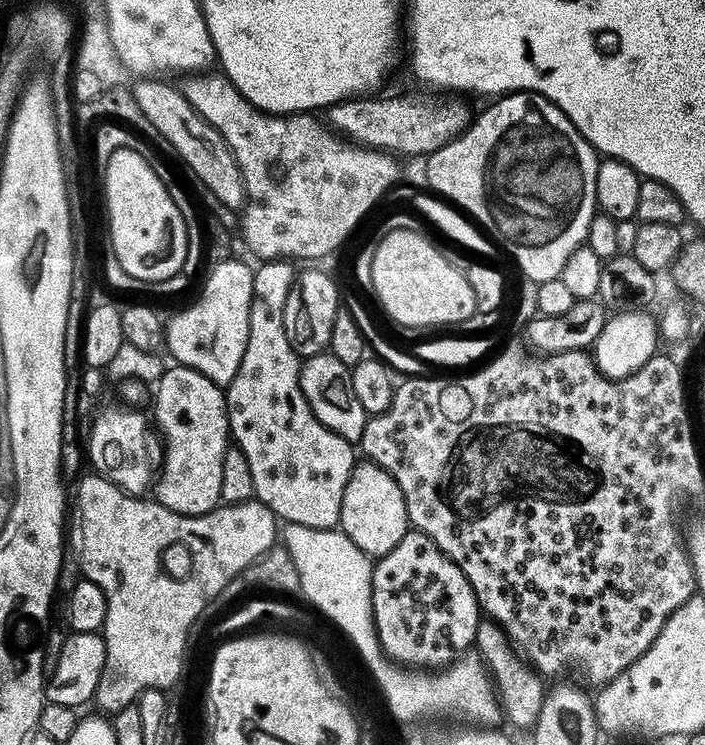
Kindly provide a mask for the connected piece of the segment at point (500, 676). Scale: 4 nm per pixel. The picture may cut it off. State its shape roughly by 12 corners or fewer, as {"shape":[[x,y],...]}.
{"shape":[[481,619],[475,653],[501,713],[531,729],[546,688],[496,621]]}

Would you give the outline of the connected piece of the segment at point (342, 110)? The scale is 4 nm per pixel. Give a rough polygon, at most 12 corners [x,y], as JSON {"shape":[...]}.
{"shape":[[400,96],[326,109],[353,144],[427,156],[473,121],[460,96]]}

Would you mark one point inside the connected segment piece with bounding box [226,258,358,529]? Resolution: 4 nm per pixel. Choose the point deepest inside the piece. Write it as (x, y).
(299, 468)

